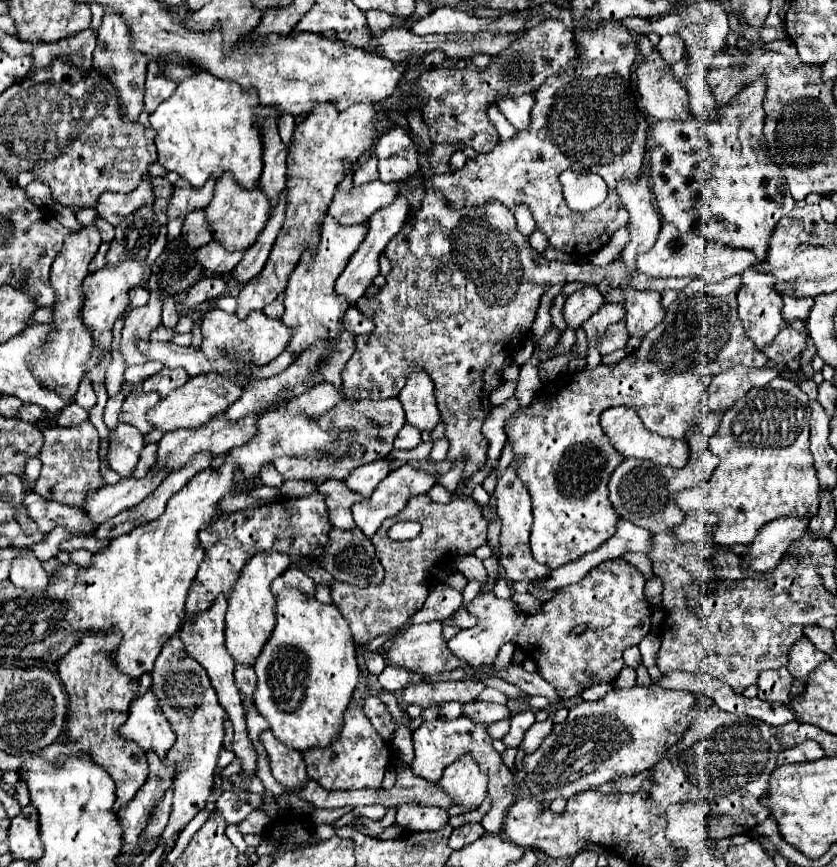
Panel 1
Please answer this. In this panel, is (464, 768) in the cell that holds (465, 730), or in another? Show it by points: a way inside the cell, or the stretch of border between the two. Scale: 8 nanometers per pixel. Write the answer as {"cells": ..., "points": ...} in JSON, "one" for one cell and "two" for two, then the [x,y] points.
{"cells":"two","points":[[445,770],[464,754],[470,753],[477,762],[477,765],[482,769],[482,772],[484,772]]}

